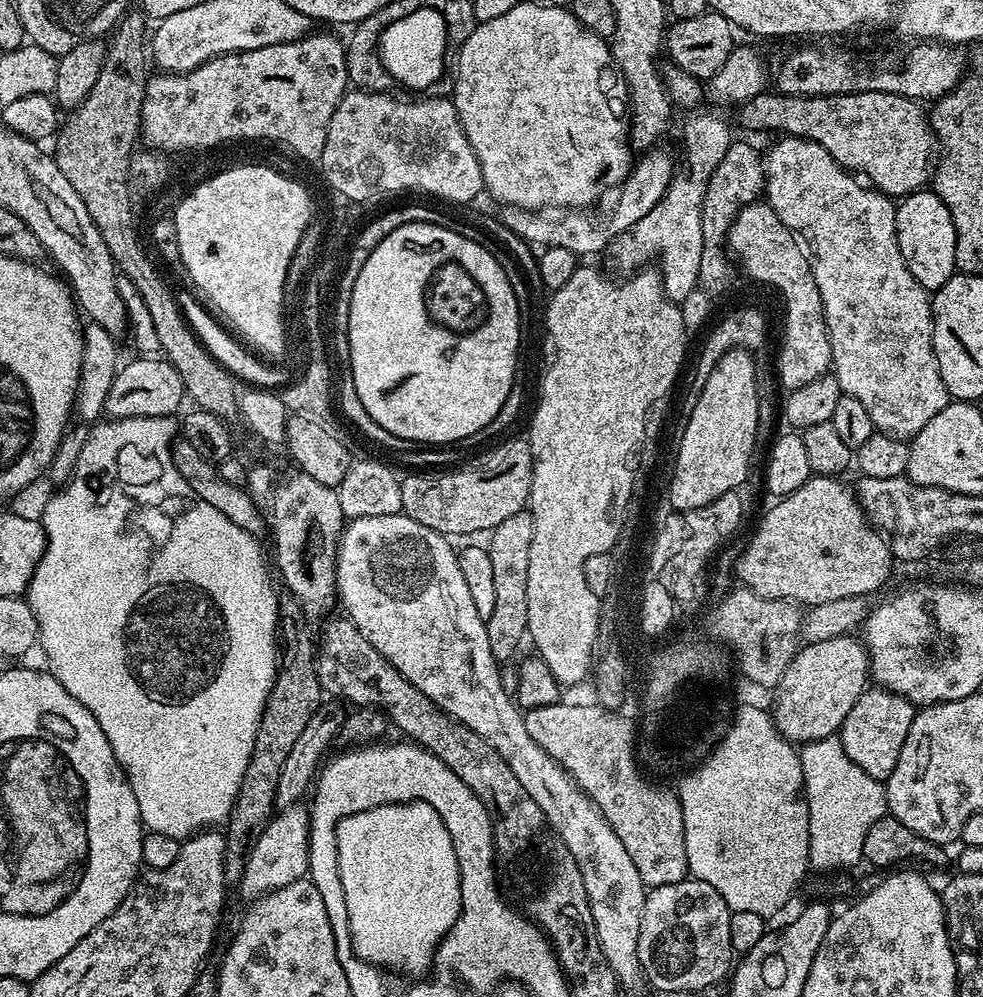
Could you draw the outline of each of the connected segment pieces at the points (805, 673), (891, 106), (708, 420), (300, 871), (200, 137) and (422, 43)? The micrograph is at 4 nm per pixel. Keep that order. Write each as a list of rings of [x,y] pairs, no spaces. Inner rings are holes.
[[[855,635],[826,638],[822,642],[805,643],[797,651],[786,674],[774,689],[774,707],[770,715],[776,729],[787,740],[803,746],[839,733],[846,714],[854,710],[854,702],[870,684],[868,649]]]
[[[765,90],[745,103],[739,112],[741,122],[750,131],[780,132],[776,134],[812,140],[822,145],[841,168],[859,174],[876,191],[889,198],[903,198],[929,183],[938,152],[929,117],[920,108],[923,107],[917,101],[889,92],[781,96],[775,90]]]
[[[748,350],[728,352],[710,370],[706,386],[695,397],[696,405],[680,436],[676,469],[668,484],[668,500],[677,513],[695,511],[722,494],[739,489],[748,476],[752,447],[758,443],[758,391],[755,390],[755,362]]]
[[[303,803],[281,808],[275,818],[268,821],[262,834],[254,842],[244,864],[244,873],[238,885],[245,902],[259,900],[267,892],[290,886],[290,882],[305,879],[308,875],[308,814]]]
[[[319,30],[313,31],[301,40],[286,42],[278,46],[262,46],[262,50],[250,50],[249,52],[231,52],[229,56],[215,56],[213,60],[208,60],[202,66],[198,66],[189,72],[174,72],[171,74],[156,74],[147,81],[145,86],[144,101],[141,111],[145,114],[145,131],[148,139],[153,144],[165,146],[165,148],[185,147],[188,154],[195,153],[196,148],[212,148],[215,144],[224,144],[227,140],[277,140],[277,145],[289,144],[291,151],[295,153],[301,161],[319,161],[322,150],[326,146],[326,130],[330,130],[330,118],[334,118],[334,110],[338,102],[344,97],[345,92],[349,91],[350,81],[348,78],[348,53],[345,45],[340,44],[336,36],[327,36]]]
[[[416,4],[416,8],[408,8],[404,16],[392,16],[392,20],[384,20],[384,24],[376,28],[376,44],[372,44],[372,54],[380,54],[378,58],[382,58],[388,70],[398,76],[399,85],[422,90],[436,83],[444,72],[446,50],[450,48],[448,32],[447,17],[443,16],[440,8],[436,8],[436,4]]]

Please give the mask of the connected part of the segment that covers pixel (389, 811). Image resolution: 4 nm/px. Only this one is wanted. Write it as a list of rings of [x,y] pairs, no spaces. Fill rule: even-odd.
[[[421,800],[378,806],[370,811],[344,816],[336,827],[335,838],[352,949],[364,961],[381,970],[393,968],[396,972],[416,976],[412,978],[423,977],[435,961],[436,947],[462,911],[458,858],[454,854],[450,830],[446,830],[442,818],[438,818],[438,810]]]

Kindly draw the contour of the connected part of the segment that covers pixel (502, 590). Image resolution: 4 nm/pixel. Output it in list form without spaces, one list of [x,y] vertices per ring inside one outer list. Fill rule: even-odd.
[[[525,510],[506,518],[492,529],[486,547],[494,570],[494,614],[486,618],[490,650],[497,662],[505,662],[516,652],[520,639],[528,636],[526,614],[526,578],[530,571],[530,546],[534,538],[534,522],[531,511]]]

